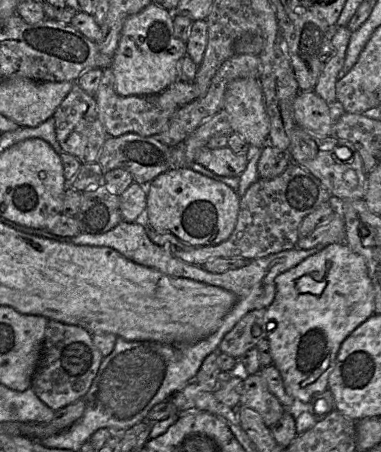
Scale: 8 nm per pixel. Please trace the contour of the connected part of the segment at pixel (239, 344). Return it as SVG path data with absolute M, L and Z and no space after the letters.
M255 309L243 316L235 326L225 334L218 346L218 351L228 354L235 359L239 359L245 352L256 347L256 345L263 339L266 339L268 329L264 321L266 309Z

